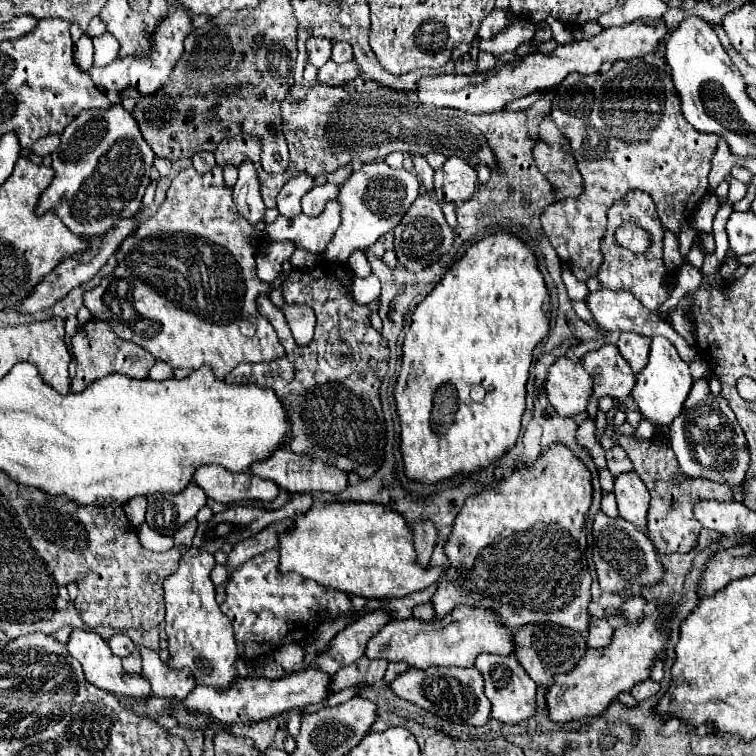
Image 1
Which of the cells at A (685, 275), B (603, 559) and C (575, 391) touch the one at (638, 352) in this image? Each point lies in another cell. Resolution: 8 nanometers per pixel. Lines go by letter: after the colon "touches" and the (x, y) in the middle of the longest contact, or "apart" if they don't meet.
A: apart
B: apart
C: apart

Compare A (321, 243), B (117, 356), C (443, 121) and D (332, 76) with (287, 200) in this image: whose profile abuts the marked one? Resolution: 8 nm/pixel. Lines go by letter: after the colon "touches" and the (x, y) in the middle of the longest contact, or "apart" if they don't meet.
A: touches (289, 217)
B: apart
C: touches (293, 177)
D: apart

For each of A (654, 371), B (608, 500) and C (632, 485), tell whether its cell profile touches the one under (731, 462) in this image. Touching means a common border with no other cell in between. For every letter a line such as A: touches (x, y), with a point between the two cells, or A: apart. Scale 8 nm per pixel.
A: touches (681, 411)
B: apart
C: apart

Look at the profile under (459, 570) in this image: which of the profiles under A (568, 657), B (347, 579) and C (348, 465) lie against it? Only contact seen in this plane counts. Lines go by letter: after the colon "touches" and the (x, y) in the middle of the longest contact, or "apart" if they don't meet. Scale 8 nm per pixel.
A: touches (552, 623)
B: touches (440, 578)
C: apart

